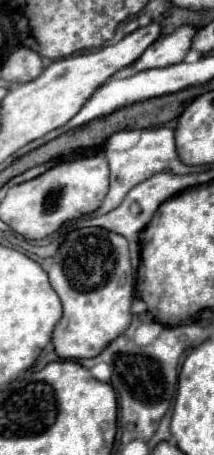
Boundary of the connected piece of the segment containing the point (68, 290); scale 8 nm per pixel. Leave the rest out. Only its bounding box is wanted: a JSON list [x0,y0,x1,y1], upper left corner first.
[48,228,132,360]

